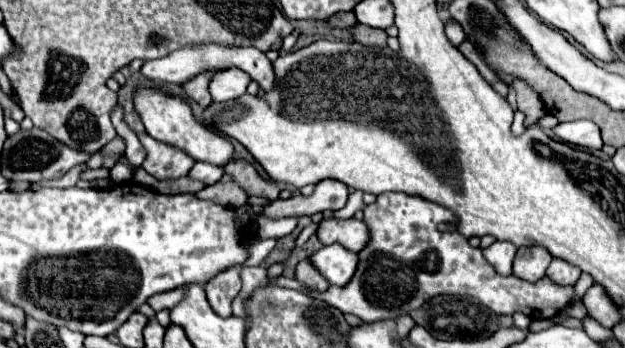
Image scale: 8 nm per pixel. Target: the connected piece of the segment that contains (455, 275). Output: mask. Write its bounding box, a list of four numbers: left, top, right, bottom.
[271,194,579,322]

